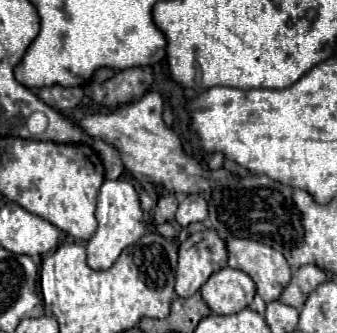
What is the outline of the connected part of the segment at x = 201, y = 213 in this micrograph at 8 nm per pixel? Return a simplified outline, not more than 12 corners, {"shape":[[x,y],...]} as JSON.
{"shape":[[188,194],[176,212],[186,228],[208,218],[202,194]]}

